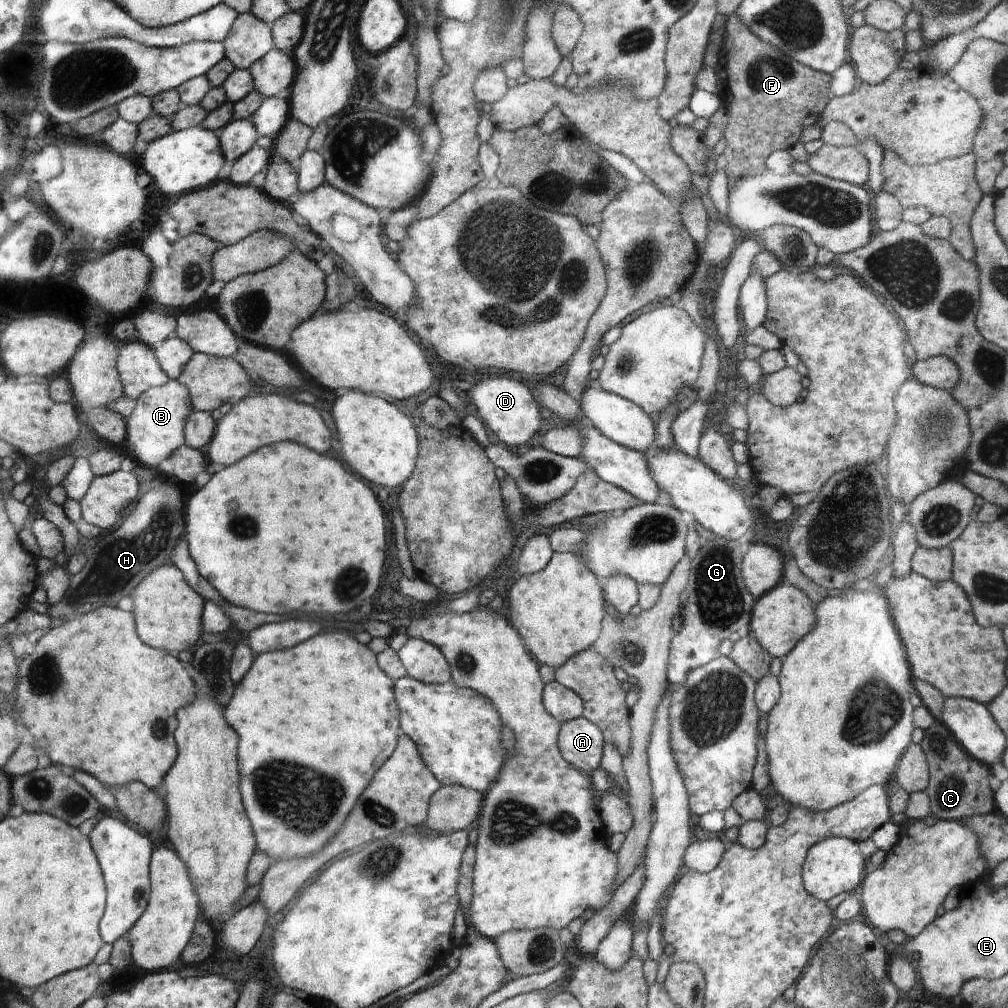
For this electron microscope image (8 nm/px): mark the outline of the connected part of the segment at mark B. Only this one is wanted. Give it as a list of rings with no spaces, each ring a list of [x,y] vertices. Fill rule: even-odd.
[[[172,379],[163,385],[148,389],[135,400],[136,406],[126,419],[126,451],[131,459],[148,468],[157,468],[186,441],[186,422],[194,412],[187,386]]]

